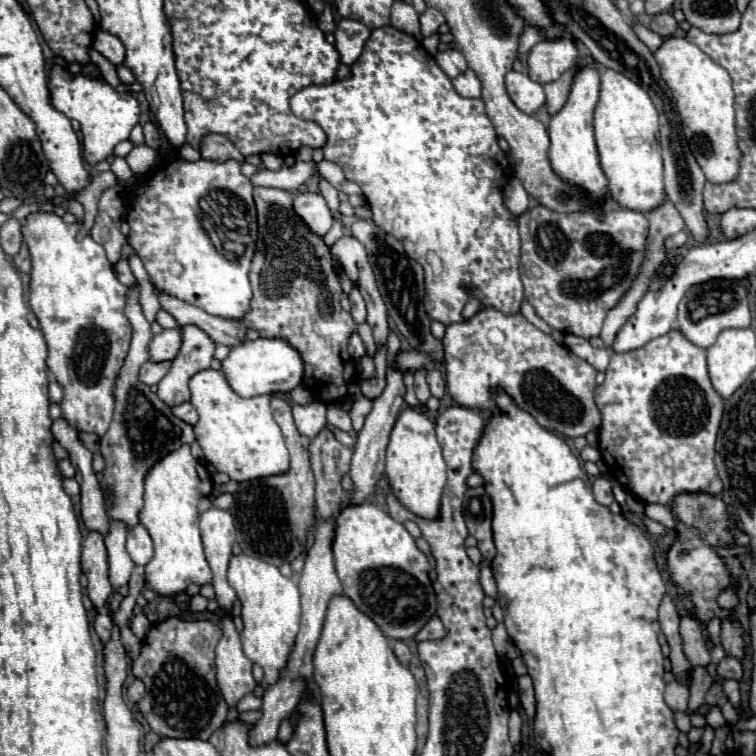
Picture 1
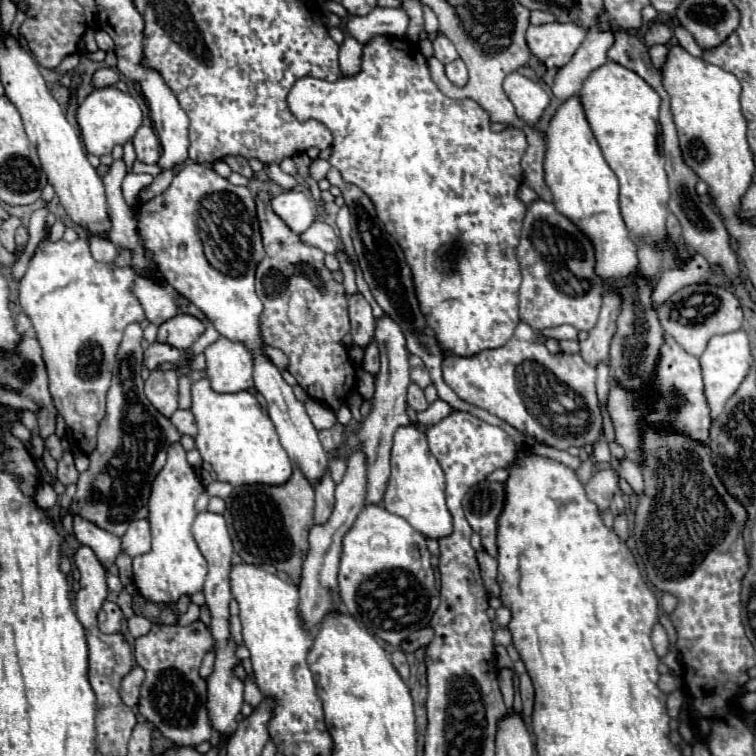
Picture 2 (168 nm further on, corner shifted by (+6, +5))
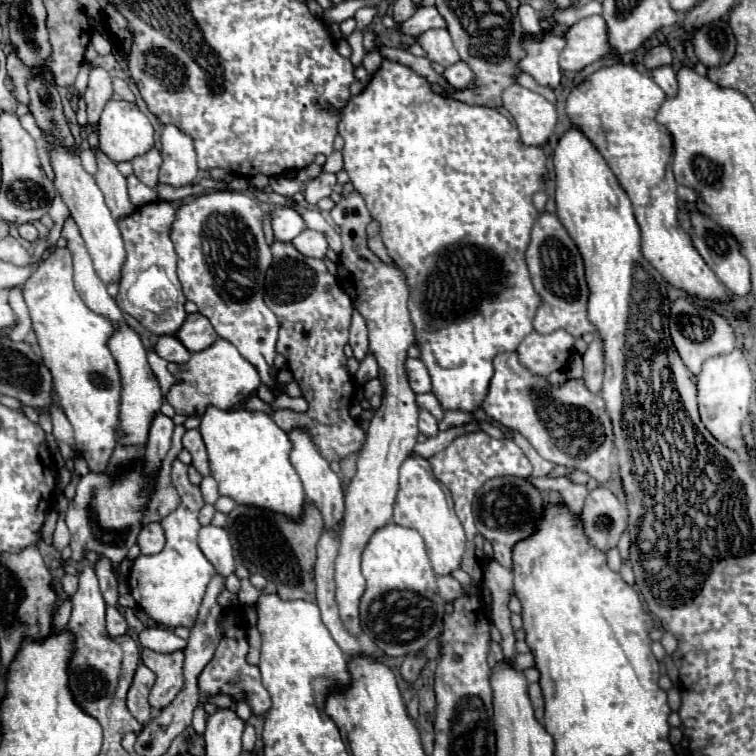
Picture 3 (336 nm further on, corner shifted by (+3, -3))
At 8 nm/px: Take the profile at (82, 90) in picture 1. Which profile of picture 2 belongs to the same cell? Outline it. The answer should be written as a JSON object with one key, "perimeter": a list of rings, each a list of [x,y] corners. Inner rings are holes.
{"perimeter":[[[117,87],[95,89],[77,109],[77,123],[81,127],[81,137],[87,153],[103,157],[111,155],[111,149],[115,145],[123,145],[135,135],[135,131],[141,125],[141,109],[139,103],[129,93],[123,93]]]}

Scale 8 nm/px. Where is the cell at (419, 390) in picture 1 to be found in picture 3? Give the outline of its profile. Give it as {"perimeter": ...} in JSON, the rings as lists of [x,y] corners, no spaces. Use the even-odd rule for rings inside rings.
{"perimeter":[[[420,411],[418,425],[420,425],[420,433],[424,433],[426,437],[438,435],[438,421],[428,411]]]}

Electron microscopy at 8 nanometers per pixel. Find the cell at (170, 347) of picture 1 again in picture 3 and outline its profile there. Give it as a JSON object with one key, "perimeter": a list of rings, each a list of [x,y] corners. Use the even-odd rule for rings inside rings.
{"perimeter":[[[192,313],[186,317],[186,321],[180,327],[180,331],[176,333],[176,337],[180,337],[180,341],[184,341],[184,345],[188,345],[190,353],[196,353],[196,351],[210,347],[218,335],[216,335],[212,323],[204,315]]]}

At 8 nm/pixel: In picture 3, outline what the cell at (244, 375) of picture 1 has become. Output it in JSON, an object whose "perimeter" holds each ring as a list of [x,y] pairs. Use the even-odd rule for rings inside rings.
{"perimeter":[[[216,339],[208,349],[192,353],[190,361],[184,365],[168,363],[168,371],[180,381],[174,383],[168,391],[168,403],[174,407],[178,415],[202,415],[208,405],[218,409],[232,409],[242,405],[261,384],[259,374],[252,363],[244,361],[238,349],[226,341]]]}

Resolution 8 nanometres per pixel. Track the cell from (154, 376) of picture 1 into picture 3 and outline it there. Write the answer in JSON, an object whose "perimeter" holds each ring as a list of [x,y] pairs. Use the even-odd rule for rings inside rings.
{"perimeter":[[[162,335],[156,343],[156,353],[166,359],[166,361],[174,361],[174,363],[184,363],[190,359],[190,351],[180,343],[178,337],[166,337]]]}

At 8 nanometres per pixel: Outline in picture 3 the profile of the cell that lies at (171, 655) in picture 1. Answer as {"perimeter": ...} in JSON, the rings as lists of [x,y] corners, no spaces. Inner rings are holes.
{"perimeter":[[[144,649],[142,661],[158,675],[150,691],[150,705],[156,709],[164,709],[168,703],[172,703],[176,693],[184,687],[184,677],[182,677],[184,655],[182,651],[164,655],[164,653]]]}

